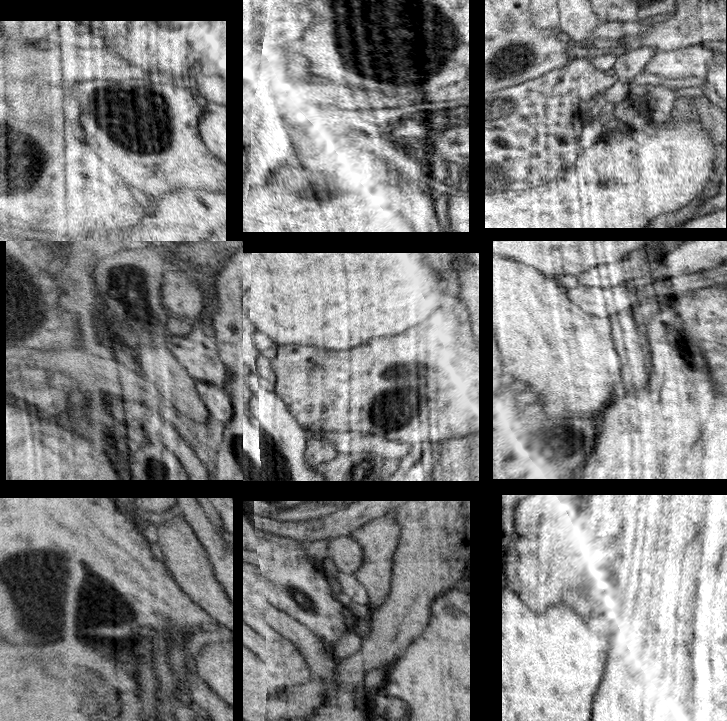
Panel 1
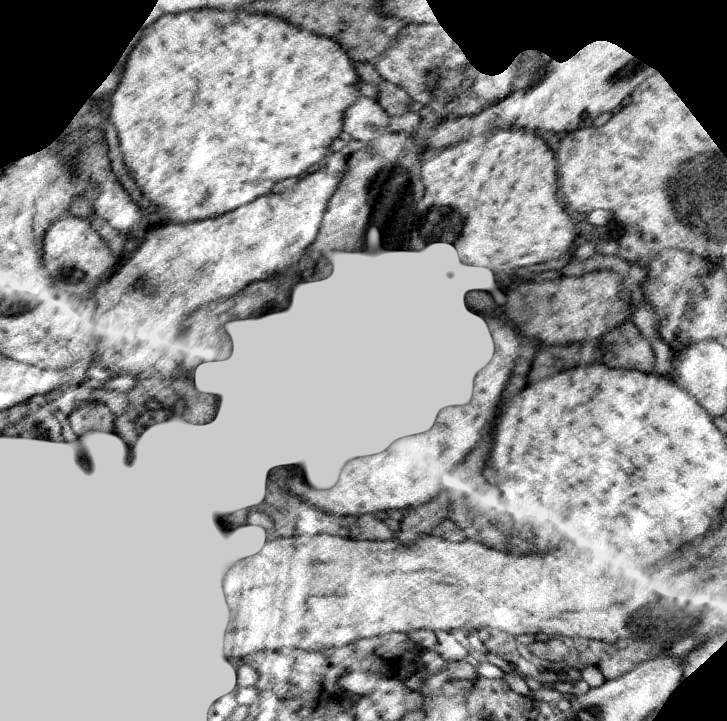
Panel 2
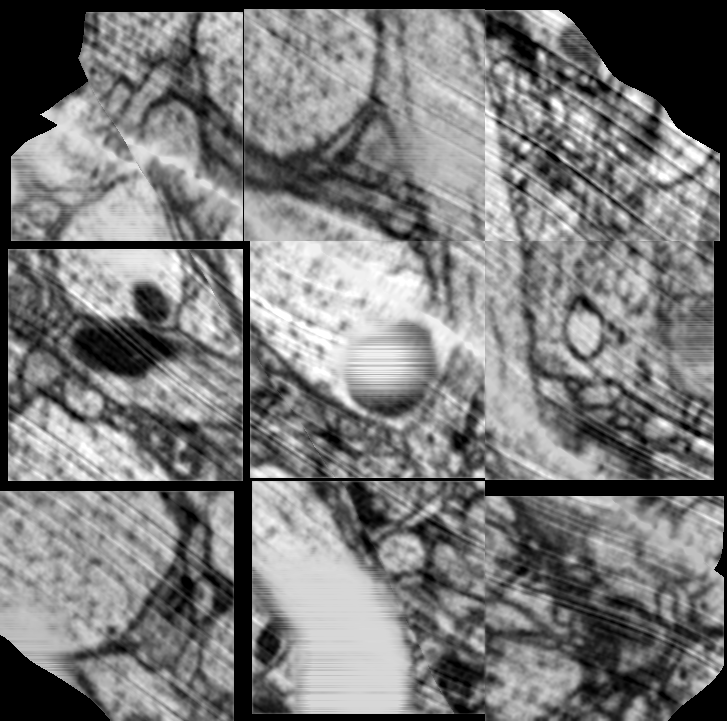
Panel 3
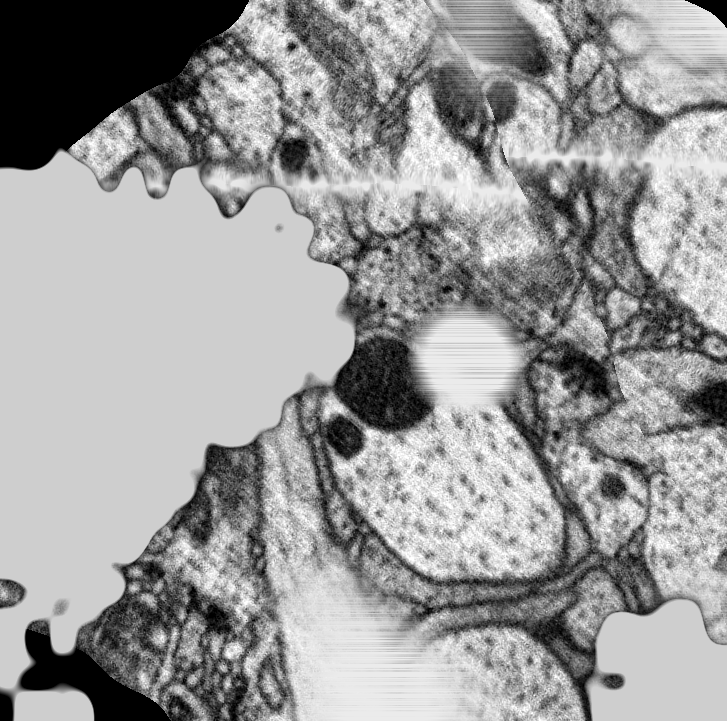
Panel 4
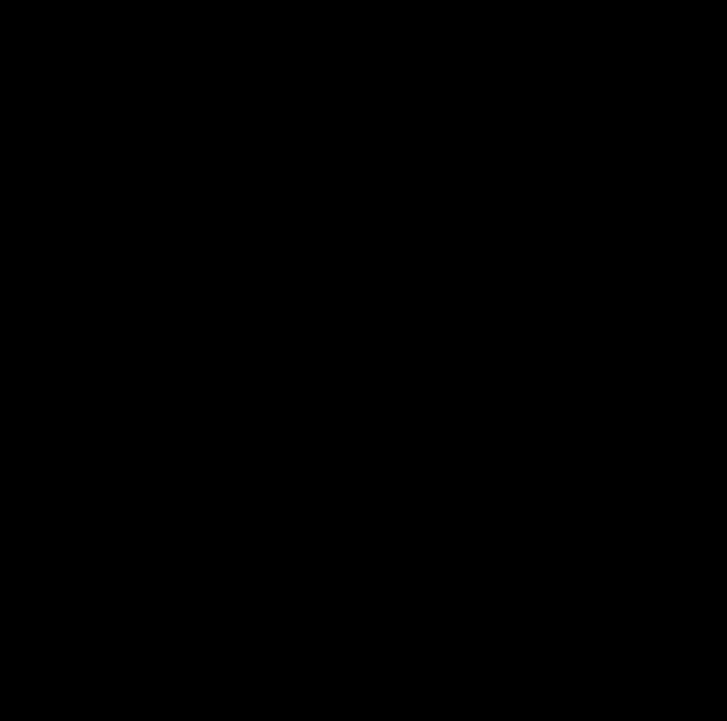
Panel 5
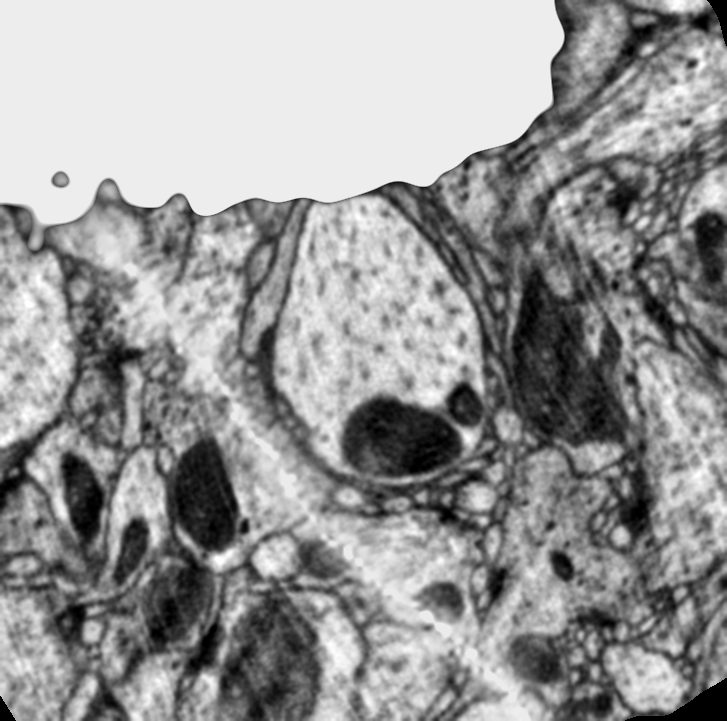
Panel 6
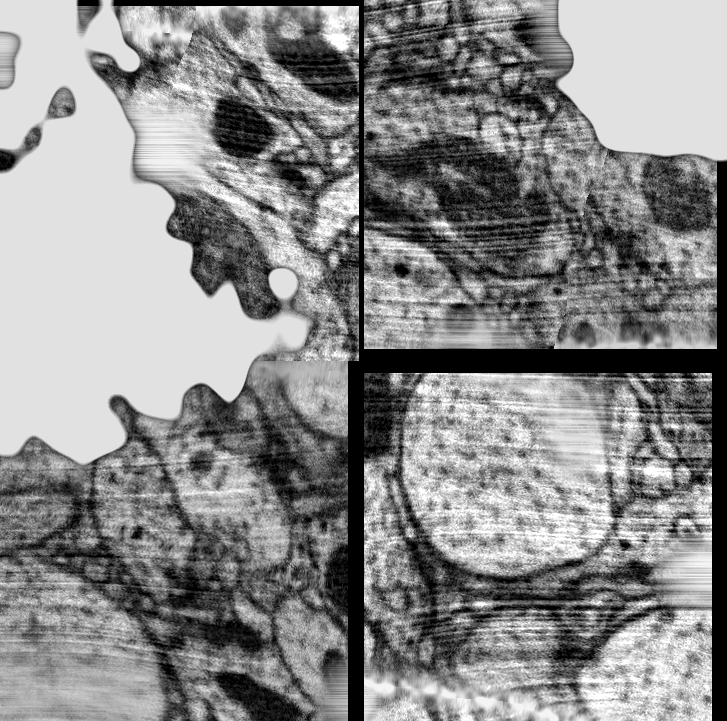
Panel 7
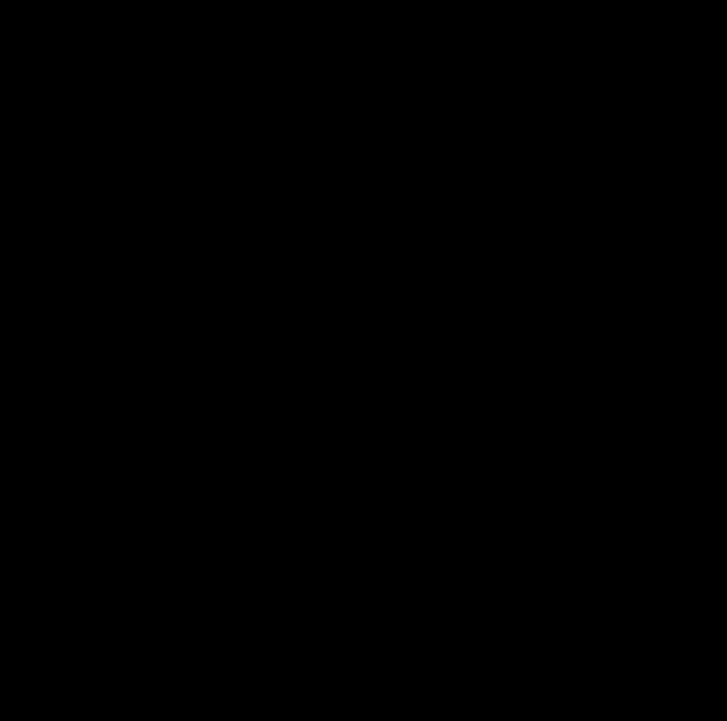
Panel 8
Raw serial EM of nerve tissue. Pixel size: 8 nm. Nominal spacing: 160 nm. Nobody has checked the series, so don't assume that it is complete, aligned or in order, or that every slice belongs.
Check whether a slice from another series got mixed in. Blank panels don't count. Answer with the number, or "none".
1

